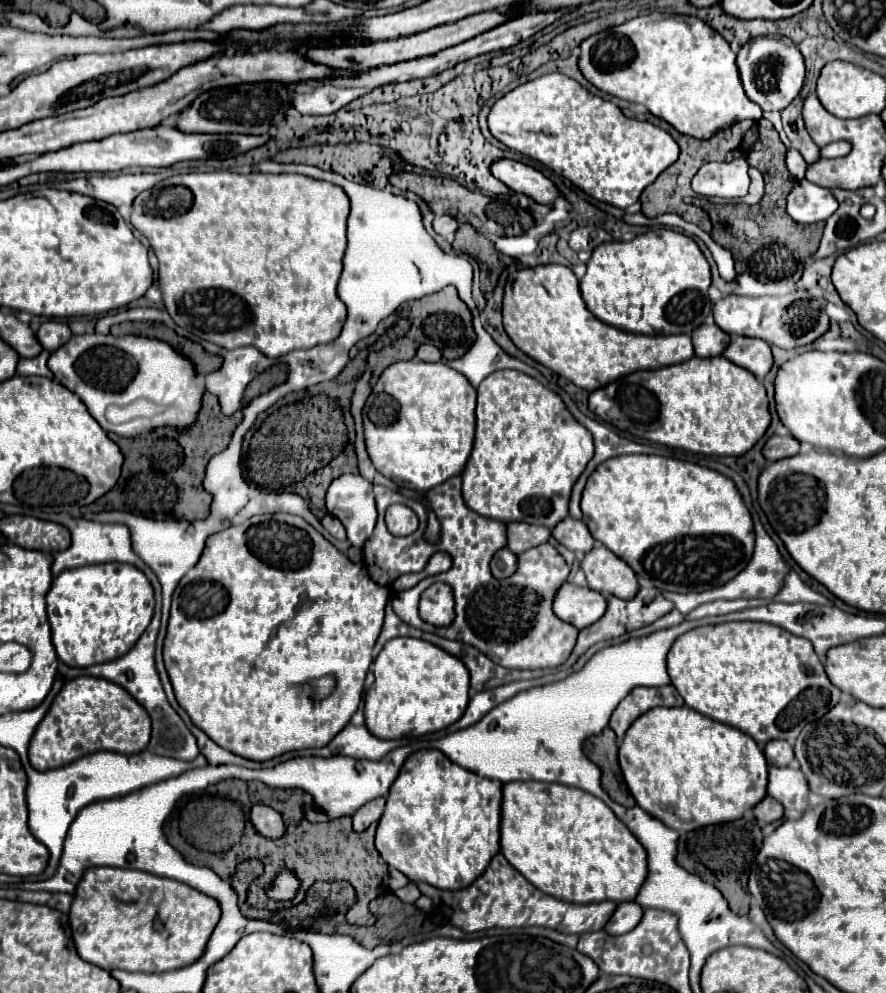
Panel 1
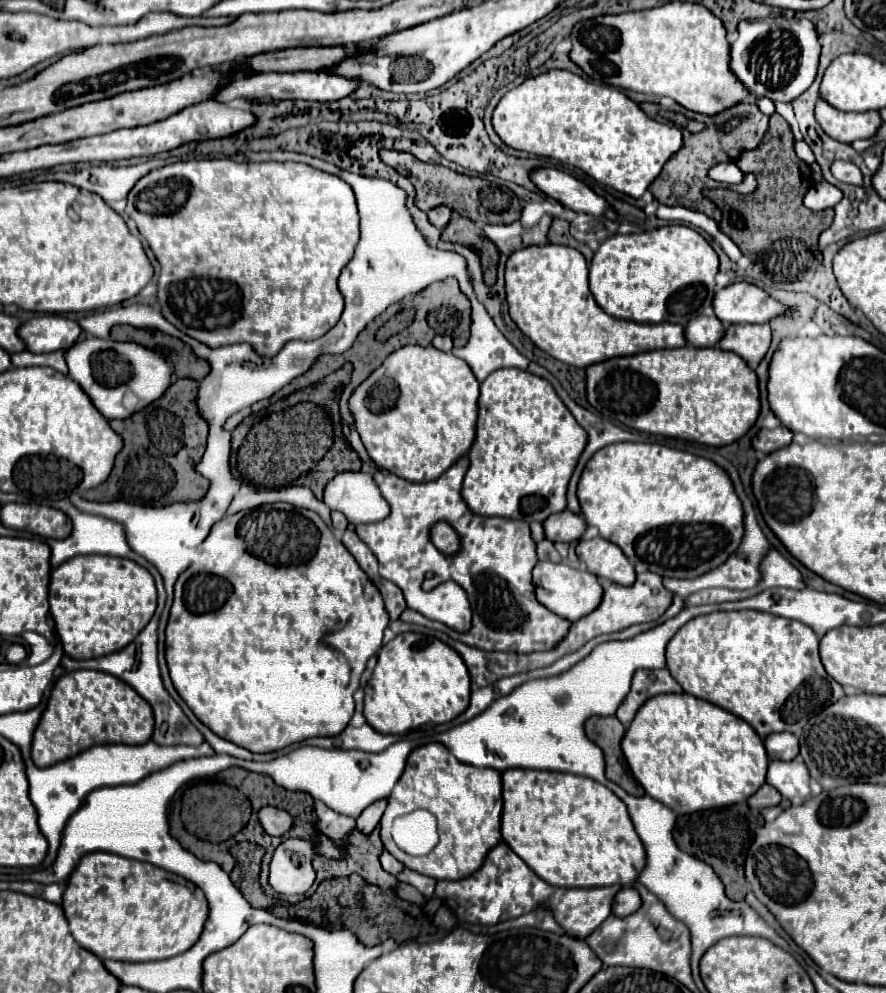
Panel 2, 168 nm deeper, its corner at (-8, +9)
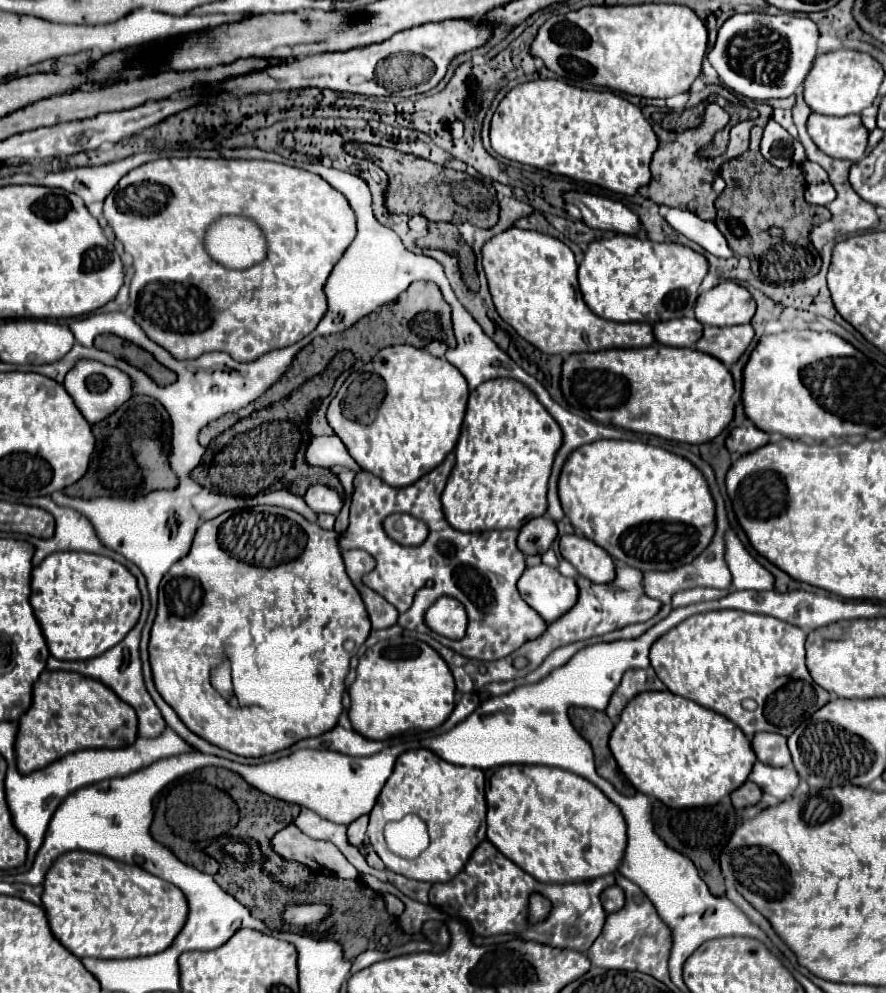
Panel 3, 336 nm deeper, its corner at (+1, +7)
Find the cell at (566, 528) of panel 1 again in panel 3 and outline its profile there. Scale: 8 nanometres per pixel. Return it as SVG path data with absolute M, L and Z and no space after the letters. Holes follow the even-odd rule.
M533 518L531 522L527 522L517 538L517 546L519 550L529 556L529 554L543 554L557 538L557 524L551 518Z

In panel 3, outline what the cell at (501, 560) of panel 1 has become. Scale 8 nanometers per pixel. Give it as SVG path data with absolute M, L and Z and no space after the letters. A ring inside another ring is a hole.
M539 564L527 568L517 582L521 598L537 610L545 622L555 622L567 614L579 600L575 578L563 576L557 568Z

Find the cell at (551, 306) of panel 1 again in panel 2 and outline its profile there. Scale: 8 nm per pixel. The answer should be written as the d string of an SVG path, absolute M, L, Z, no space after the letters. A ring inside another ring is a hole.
M546 244L520 248L510 254L504 278L510 318L538 348L564 364L586 368L616 356L680 348L686 344L684 328L680 324L638 324L608 316L590 294L584 256L570 246Z

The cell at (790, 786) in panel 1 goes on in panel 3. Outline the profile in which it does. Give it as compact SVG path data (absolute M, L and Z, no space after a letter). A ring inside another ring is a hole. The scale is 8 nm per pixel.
M755 762L749 780L777 800L787 800L799 786L799 776L793 768L773 768L761 762Z

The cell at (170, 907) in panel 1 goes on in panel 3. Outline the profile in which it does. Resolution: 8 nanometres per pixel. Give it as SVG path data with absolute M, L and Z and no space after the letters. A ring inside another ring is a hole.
M67 852L59 856L59 860L47 872L43 886L43 908L49 916L51 932L77 958L93 956L117 960L159 954L173 944L189 916L187 898L177 886L145 872L141 866L117 862L103 854Z

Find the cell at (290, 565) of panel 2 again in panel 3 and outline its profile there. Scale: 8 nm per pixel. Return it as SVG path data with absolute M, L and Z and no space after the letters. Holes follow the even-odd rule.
M253 506L239 512L233 510L233 512L221 514L219 518L203 522L197 528L191 552L179 562L175 562L171 570L163 576L163 582L159 586L157 618L155 618L155 624L151 630L151 642L149 642L153 680L159 694L163 694L167 702L171 702L171 708L179 714L179 718L183 718L185 726L191 728L197 736L239 756L265 756L265 754L273 754L277 750L289 748L301 738L325 734L327 730L333 730L337 726L339 714L343 712L341 698L345 692L345 676L349 672L349 660L351 660L351 652L345 648L345 644L347 640L351 640L355 644L355 650L359 650L371 632L371 620L367 618L367 610L363 606L363 600L359 598L359 592L355 590L351 578L345 572L337 538L339 534L335 530L331 532L323 530L319 524L307 522L301 514L295 514L293 510L275 508L275 506ZM225 660L229 660L231 664L233 696L237 698L237 707L231 706L229 700L223 698L209 680L211 672L217 666L221 666Z

